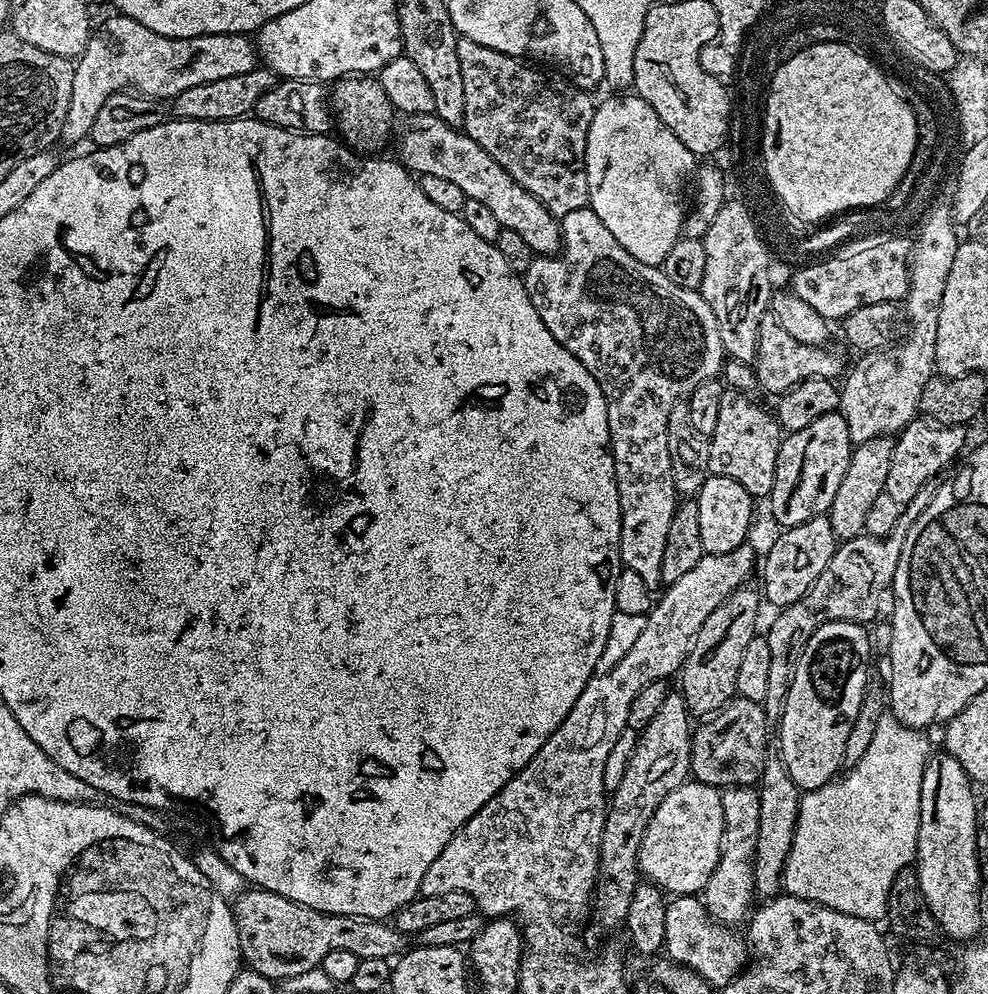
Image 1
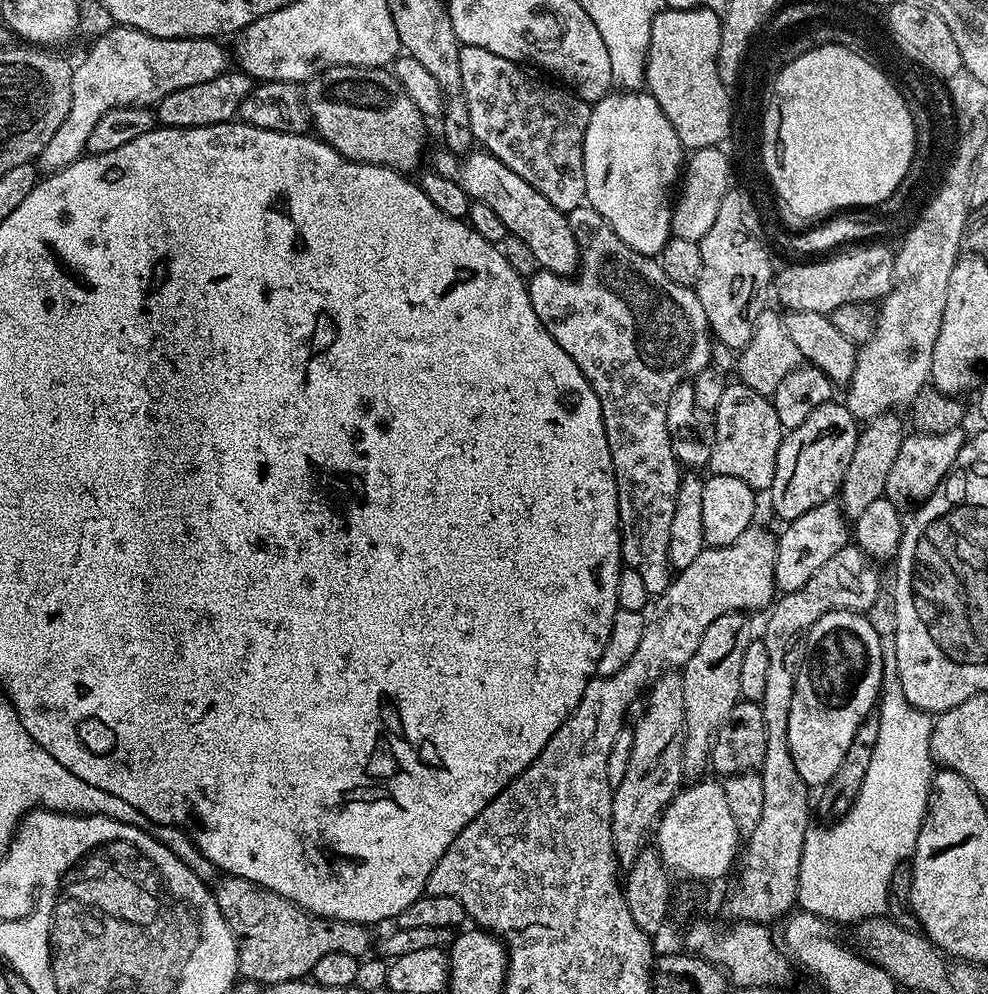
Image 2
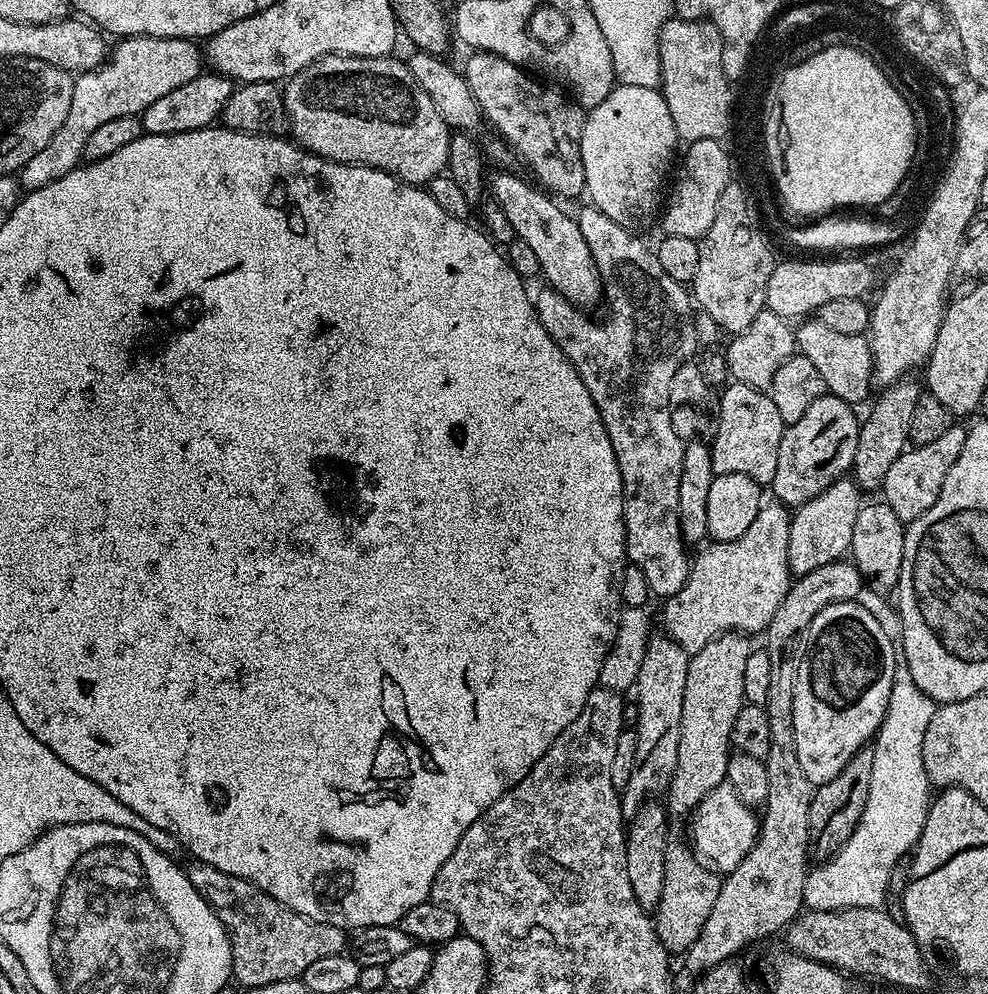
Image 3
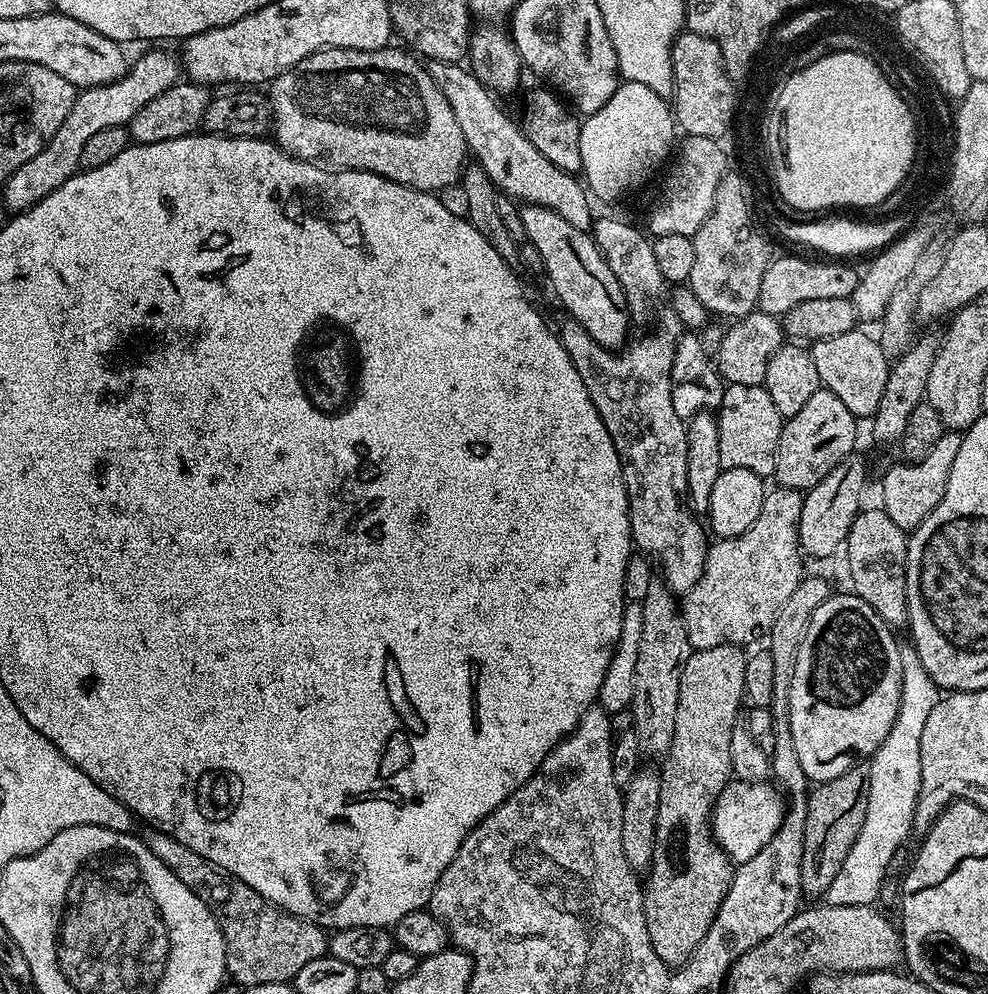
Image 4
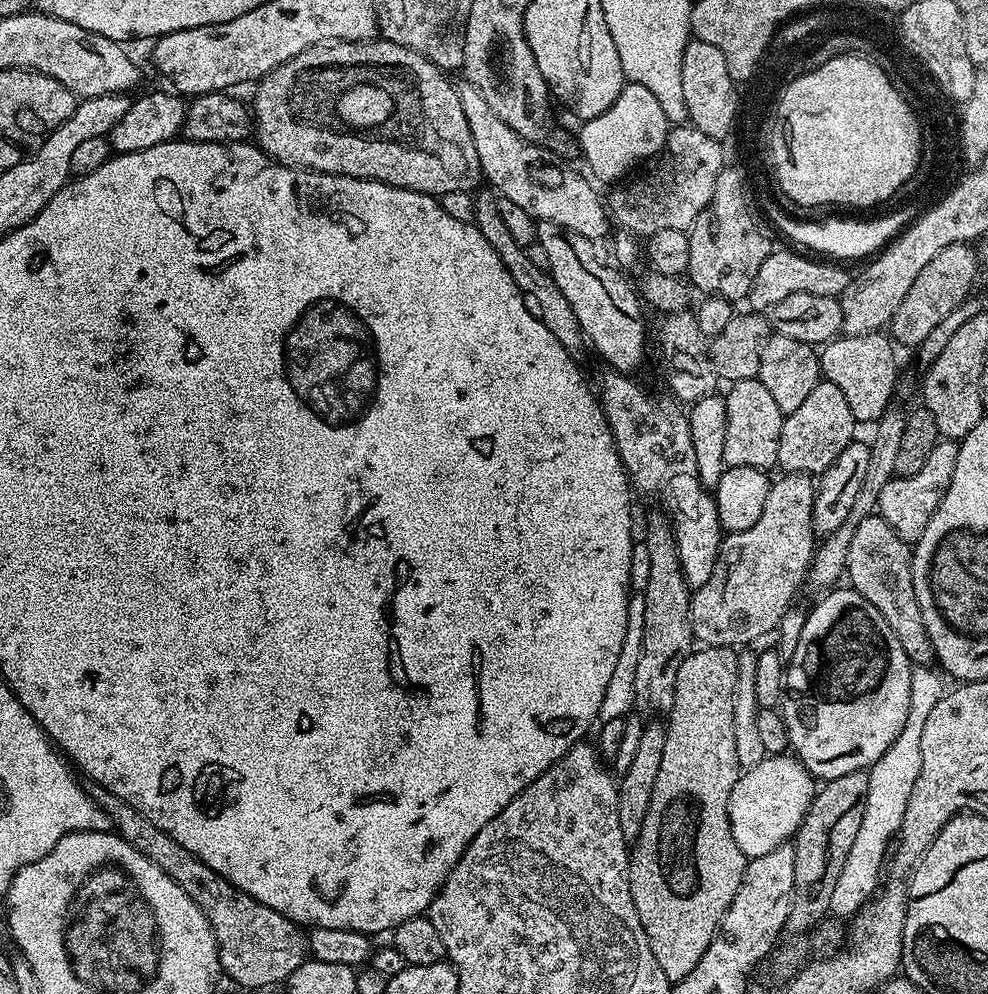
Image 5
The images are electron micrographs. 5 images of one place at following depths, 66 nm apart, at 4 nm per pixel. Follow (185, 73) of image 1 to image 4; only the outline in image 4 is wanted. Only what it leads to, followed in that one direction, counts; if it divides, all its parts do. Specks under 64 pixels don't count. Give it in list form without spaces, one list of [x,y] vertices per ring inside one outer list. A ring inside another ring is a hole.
[[[148,52],[141,60],[131,61],[130,67],[123,76],[119,76],[114,82],[85,88],[77,95],[74,106],[70,106],[70,114],[66,114],[66,122],[58,126],[58,134],[50,138],[50,142],[41,152],[34,154],[30,162],[18,166],[14,174],[10,174],[8,180],[3,181],[4,204],[9,208],[9,213],[26,212],[33,208],[39,200],[46,198],[62,182],[66,182],[71,176],[75,176],[80,168],[80,155],[82,146],[98,130],[127,126],[130,118],[146,106],[146,102],[158,98],[166,90],[170,90],[181,79],[182,64],[168,52]]]

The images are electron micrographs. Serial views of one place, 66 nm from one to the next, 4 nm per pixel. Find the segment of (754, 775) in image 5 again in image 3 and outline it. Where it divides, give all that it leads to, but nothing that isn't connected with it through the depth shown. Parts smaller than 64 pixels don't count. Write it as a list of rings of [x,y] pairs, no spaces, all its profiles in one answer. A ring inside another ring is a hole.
[[[722,783],[714,786],[706,798],[696,805],[691,813],[692,819],[692,840],[691,847],[701,860],[707,862],[717,873],[727,874],[750,854],[750,850],[756,844],[756,837],[760,835],[760,821],[757,813],[749,805],[734,794],[734,786],[728,783]]]

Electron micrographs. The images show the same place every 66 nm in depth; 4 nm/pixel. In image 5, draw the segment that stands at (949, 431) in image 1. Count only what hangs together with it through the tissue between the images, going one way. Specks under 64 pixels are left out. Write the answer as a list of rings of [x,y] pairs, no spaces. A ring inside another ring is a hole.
[[[939,439],[934,450],[930,450],[930,458],[922,465],[918,474],[896,476],[886,483],[879,498],[878,514],[898,534],[898,538],[914,542],[926,530],[926,522],[934,518],[934,510],[942,502],[950,482],[954,478],[954,466],[958,463],[959,443],[954,440]]]

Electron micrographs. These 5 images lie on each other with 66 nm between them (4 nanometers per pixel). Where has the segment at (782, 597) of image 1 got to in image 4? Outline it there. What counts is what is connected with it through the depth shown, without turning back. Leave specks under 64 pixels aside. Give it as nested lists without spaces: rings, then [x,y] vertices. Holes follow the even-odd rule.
[[[859,454],[846,457],[818,486],[807,489],[803,493],[802,518],[800,519],[800,550],[805,557],[832,556],[841,551],[842,545],[850,534],[850,526],[854,518],[862,511],[860,499],[864,496],[864,479],[868,476],[868,468]]]

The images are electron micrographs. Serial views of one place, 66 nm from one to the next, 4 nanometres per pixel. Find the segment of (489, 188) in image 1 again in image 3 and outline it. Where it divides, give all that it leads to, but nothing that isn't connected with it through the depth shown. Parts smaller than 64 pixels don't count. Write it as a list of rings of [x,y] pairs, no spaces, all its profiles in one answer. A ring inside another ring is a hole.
[[[500,172],[493,180],[491,177],[490,196],[492,192],[491,199],[504,211],[518,239],[534,250],[540,263],[540,276],[548,279],[545,280],[547,287],[562,294],[576,307],[591,309],[591,304],[601,303],[604,290],[594,254],[590,254],[590,246],[586,246],[582,230],[578,230],[575,215],[571,211],[563,212],[547,191],[532,184],[527,184],[512,172]]]

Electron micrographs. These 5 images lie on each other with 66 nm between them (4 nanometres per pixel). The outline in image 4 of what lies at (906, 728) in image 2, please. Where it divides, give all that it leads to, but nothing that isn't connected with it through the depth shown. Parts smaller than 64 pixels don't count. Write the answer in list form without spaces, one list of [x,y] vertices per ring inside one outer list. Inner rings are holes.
[[[911,643],[900,644],[900,657],[902,698],[898,718],[894,718],[890,734],[886,734],[882,746],[878,746],[870,758],[870,806],[866,806],[866,822],[862,822],[862,830],[854,846],[850,846],[850,854],[846,854],[842,870],[838,870],[838,878],[830,882],[826,893],[827,903],[834,906],[871,905],[879,897],[882,878],[886,874],[886,866],[890,866],[890,858],[894,858],[894,854],[905,847],[904,839],[913,835],[914,810],[922,778],[922,729],[926,726],[926,718],[930,718],[930,710],[938,706],[942,692],[930,674],[926,674],[926,668],[922,666]]]

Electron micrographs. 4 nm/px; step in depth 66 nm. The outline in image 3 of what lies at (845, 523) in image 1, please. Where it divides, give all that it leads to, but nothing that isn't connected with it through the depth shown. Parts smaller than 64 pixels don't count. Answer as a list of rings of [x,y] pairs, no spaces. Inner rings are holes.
[[[916,378],[896,380],[893,384],[887,385],[881,391],[884,393],[871,401],[873,404],[868,417],[863,417],[858,434],[858,450],[854,450],[850,476],[865,493],[872,492],[875,488],[876,491],[883,489],[890,466],[894,466],[894,462],[898,462],[898,458],[909,447],[910,417],[914,415],[914,406],[918,406],[918,398],[922,394],[921,381],[919,384],[912,379]]]

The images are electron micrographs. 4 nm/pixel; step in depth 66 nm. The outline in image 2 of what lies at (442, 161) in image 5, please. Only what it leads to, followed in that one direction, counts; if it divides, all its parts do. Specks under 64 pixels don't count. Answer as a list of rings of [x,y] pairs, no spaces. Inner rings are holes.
[[[334,66],[313,76],[302,91],[315,135],[347,160],[377,164],[405,174],[412,174],[419,166],[424,156],[425,113],[414,106],[387,67]]]

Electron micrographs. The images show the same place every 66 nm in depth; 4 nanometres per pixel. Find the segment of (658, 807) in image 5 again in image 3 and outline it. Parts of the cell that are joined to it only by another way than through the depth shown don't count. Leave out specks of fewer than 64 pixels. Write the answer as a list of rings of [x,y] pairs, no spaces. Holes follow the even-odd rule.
[[[725,632],[706,646],[702,646],[702,650],[691,653],[686,670],[686,694],[682,694],[682,734],[678,738],[678,766],[666,793],[667,807],[673,813],[691,813],[696,805],[702,802],[702,798],[706,798],[706,794],[714,790],[714,786],[725,783],[734,718],[738,718],[741,708],[746,703],[742,690],[742,674],[746,667],[746,658],[750,658],[754,650],[753,645],[748,645],[748,640],[747,635]],[[672,842],[668,845],[662,898],[654,909],[656,933],[672,954],[687,953],[688,947],[700,937],[706,918],[710,918],[710,910],[714,910],[714,898],[718,898],[721,881],[721,877],[687,843],[684,844]]]

